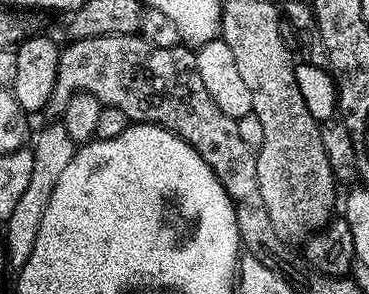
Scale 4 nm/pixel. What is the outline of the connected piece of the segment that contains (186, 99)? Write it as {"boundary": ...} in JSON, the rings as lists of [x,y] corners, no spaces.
{"boundary":[[[139,33],[134,34],[134,35],[107,35],[106,37],[90,37],[89,39],[72,39],[71,42],[69,42],[69,44],[70,45],[68,48],[65,46],[63,50],[61,50],[60,60],[58,61],[58,77],[56,78],[56,85],[54,87],[54,93],[52,94],[51,101],[47,105],[47,110],[49,112],[53,111],[53,113],[56,114],[54,115],[56,117],[63,116],[64,110],[66,109],[66,105],[68,104],[68,102],[70,102],[70,100],[72,100],[72,98],[74,98],[74,96],[77,95],[77,93],[83,93],[85,95],[93,95],[94,98],[97,99],[97,101],[105,107],[113,107],[114,109],[122,109],[122,113],[126,113],[126,117],[132,123],[153,123],[154,125],[158,125],[159,127],[166,128],[167,131],[172,131],[178,137],[182,137],[184,140],[187,141],[187,143],[189,143],[191,147],[193,147],[193,149],[195,149],[196,153],[202,157],[202,161],[206,161],[206,165],[210,165],[210,169],[218,177],[218,181],[226,189],[226,193],[228,194],[228,196],[232,198],[232,203],[236,207],[236,220],[238,221],[238,229],[240,230],[240,241],[241,241],[243,250],[247,252],[247,254],[249,251],[249,253],[252,254],[254,258],[260,259],[259,266],[263,268],[263,270],[275,271],[277,275],[282,277],[282,269],[279,269],[280,267],[282,267],[282,261],[284,261],[284,259],[288,259],[290,263],[294,263],[294,261],[296,261],[296,258],[300,256],[301,252],[296,249],[290,249],[289,244],[284,243],[282,241],[282,237],[278,237],[278,233],[274,233],[274,225],[270,225],[270,213],[266,213],[266,205],[262,201],[262,189],[258,185],[258,165],[256,164],[257,152],[250,145],[246,145],[246,141],[242,141],[242,136],[240,136],[240,134],[238,133],[238,125],[236,124],[236,120],[231,119],[230,117],[226,117],[226,113],[222,113],[222,109],[218,109],[218,105],[214,105],[214,97],[210,97],[210,93],[206,93],[206,85],[202,85],[202,73],[198,73],[198,61],[196,60],[196,51],[193,50],[193,48],[188,45],[177,45],[175,47],[159,47],[158,45],[154,45],[153,43],[151,43],[151,41],[144,38],[144,36]]]}

